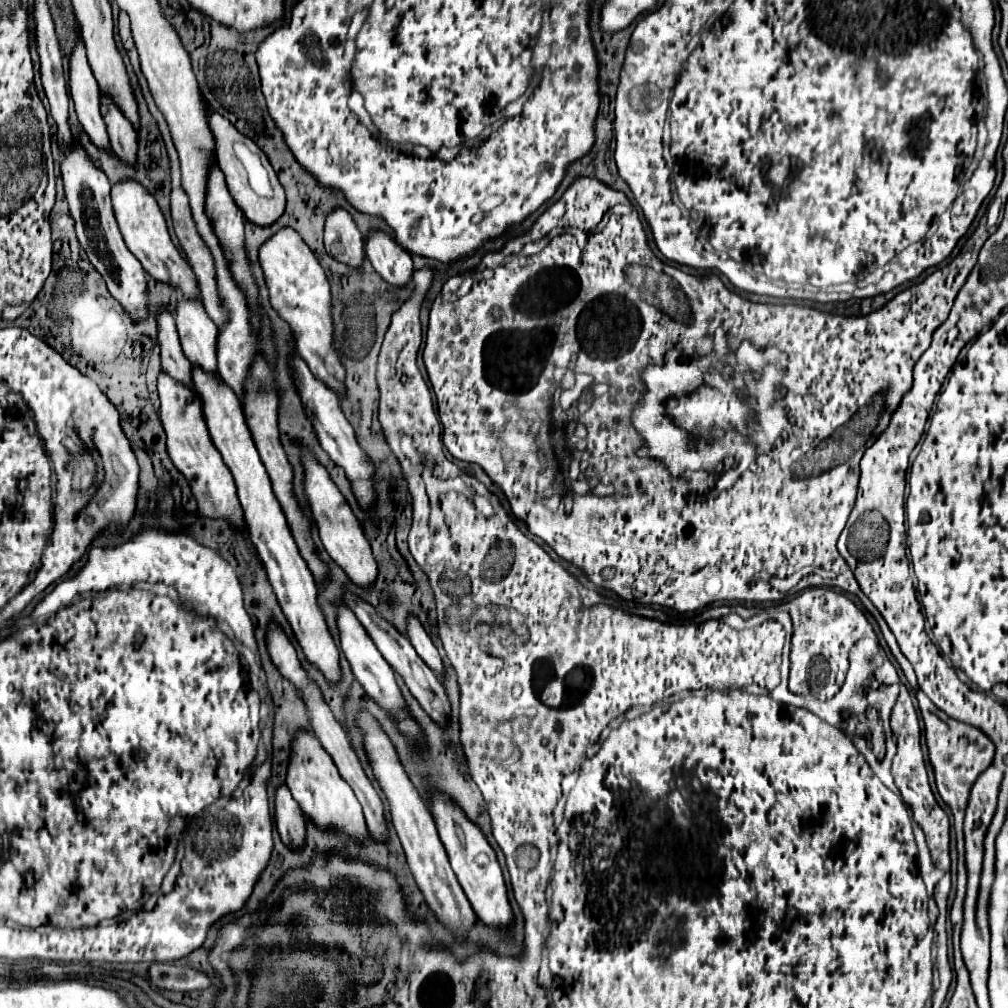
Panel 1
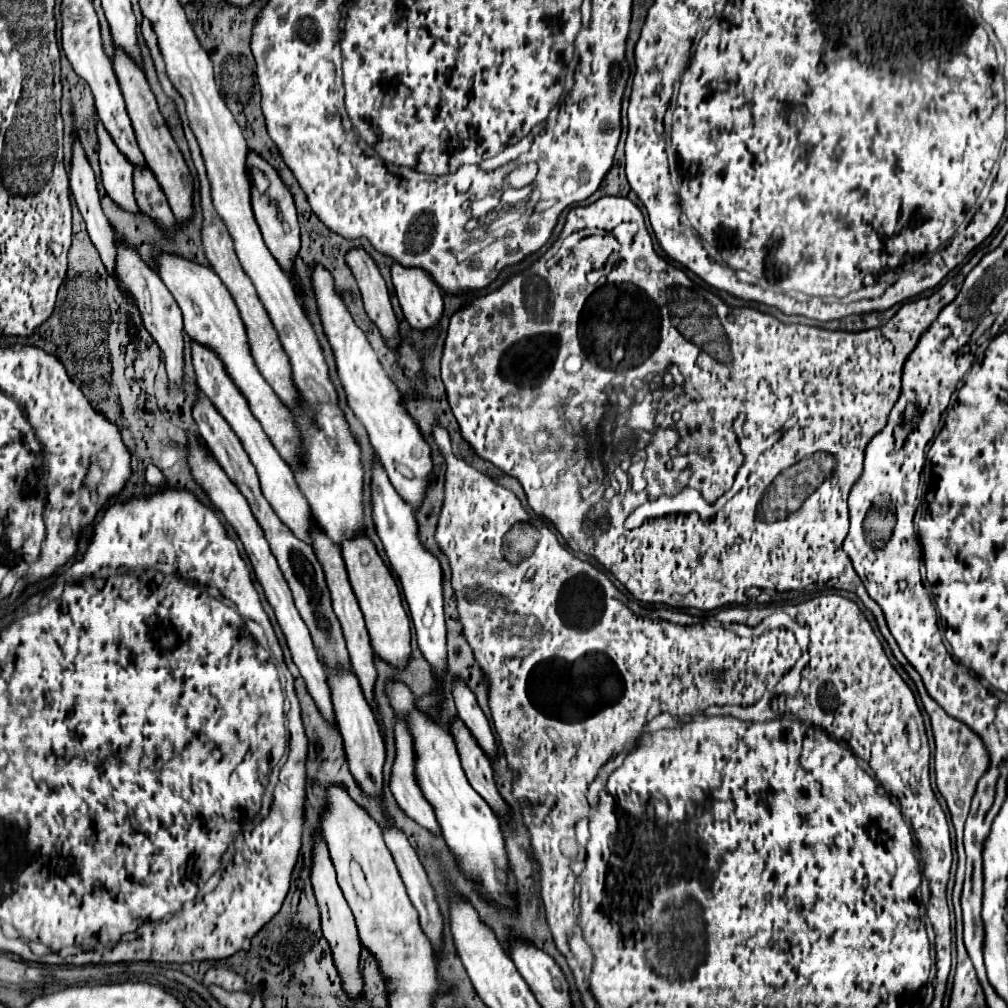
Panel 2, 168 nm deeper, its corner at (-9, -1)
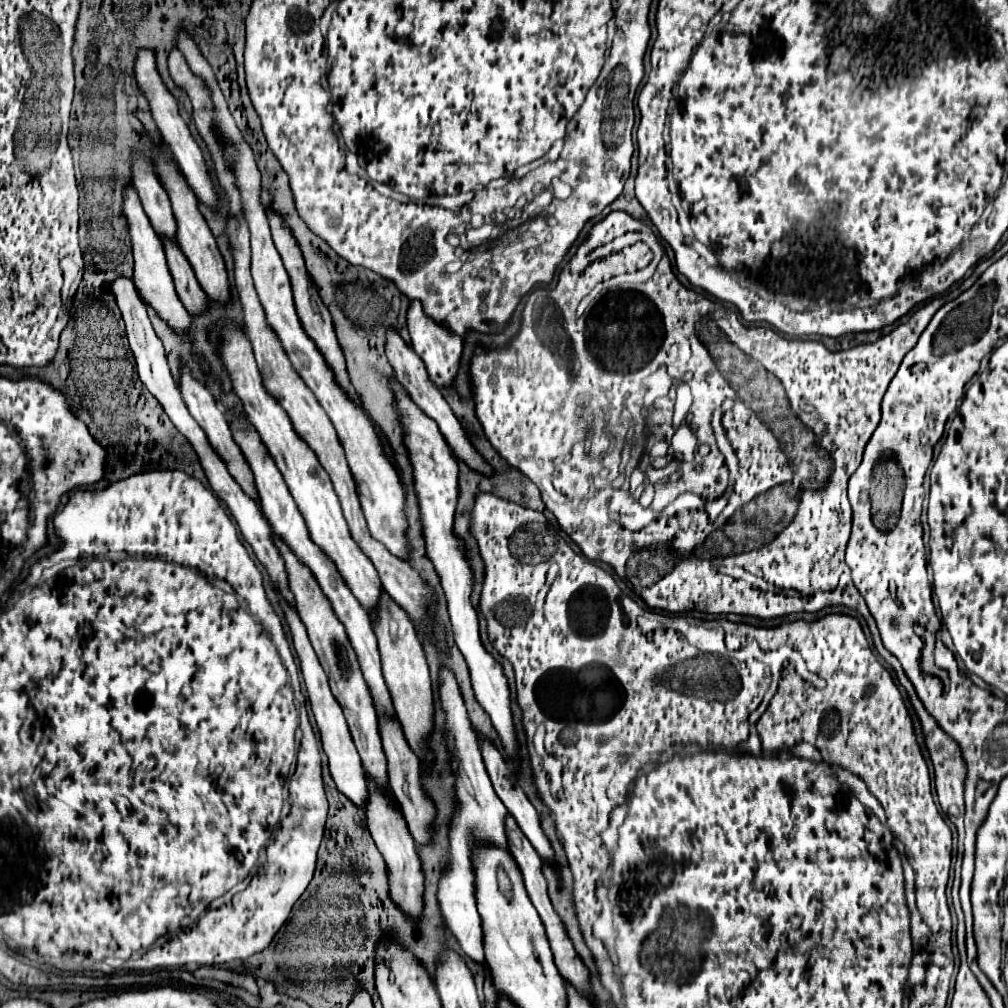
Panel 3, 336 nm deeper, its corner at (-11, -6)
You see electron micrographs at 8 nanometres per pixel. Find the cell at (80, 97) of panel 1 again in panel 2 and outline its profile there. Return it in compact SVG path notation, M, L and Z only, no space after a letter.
M98 120L98 138L100 138L100 168L102 168L102 184L122 210L138 214L140 208L134 200L132 188L132 164L124 158L124 154L116 148L106 128Z

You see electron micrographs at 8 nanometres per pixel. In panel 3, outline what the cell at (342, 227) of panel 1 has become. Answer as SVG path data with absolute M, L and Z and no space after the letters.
M388 327L388 329L386 329L386 347L384 347L384 349L386 349L386 357L388 357L388 363L390 363L392 369L394 369L396 379L404 385L404 389L406 389L408 395L410 395L410 399L412 399L428 417L432 417L432 419L438 423L438 427L440 427L442 435L446 437L446 441L450 443L452 451L454 451L464 463L468 463L472 469L476 469L476 471L480 471L480 473L484 473L484 475L490 475L490 473L492 473L492 467L474 451L474 447L472 447L470 441L466 439L466 433L464 433L464 429L460 427L458 419L454 417L452 409L448 407L448 403L444 401L444 397L440 395L438 387L430 381L428 371L426 371L422 359L416 355L416 351L414 351L408 343L404 343L404 339L400 337L400 333L398 333L394 327Z

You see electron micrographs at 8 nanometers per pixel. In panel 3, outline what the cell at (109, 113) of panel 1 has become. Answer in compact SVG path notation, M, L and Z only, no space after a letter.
M162 239L162 245L164 245L168 269L172 273L178 297L184 301L184 307L192 315L204 311L204 307L206 307L206 295L204 295L202 287L198 285L198 281L194 277L194 271L190 267L188 259L184 257L182 249L172 239Z

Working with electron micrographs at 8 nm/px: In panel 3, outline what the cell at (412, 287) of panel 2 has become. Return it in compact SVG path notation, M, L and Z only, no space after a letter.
M410 301L406 319L408 319L410 339L412 339L412 349L424 361L430 379L438 387L442 387L442 385L448 387L454 381L454 375L458 371L458 361L460 361L460 353L462 353L462 337L458 337L456 333L450 333L450 329L446 325L430 319L420 301Z

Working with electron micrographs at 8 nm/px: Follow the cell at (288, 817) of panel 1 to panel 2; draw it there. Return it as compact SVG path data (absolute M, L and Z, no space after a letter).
M314 836L316 846L314 846L314 866L312 866L312 886L314 886L314 894L316 900L320 904L320 912L322 912L322 930L326 940L330 942L332 948L332 956L334 956L334 966L342 978L342 988L348 994L350 1000L360 1000L362 998L362 988L364 988L364 976L360 972L360 952L362 952L362 944L358 940L358 932L356 932L356 924L354 924L354 916L340 892L340 886L336 882L336 872L332 866L332 860L328 856L328 848L324 844L324 840L320 836Z

